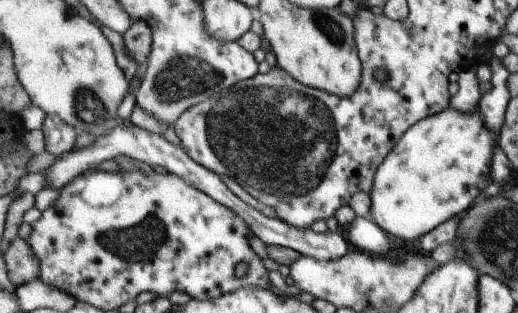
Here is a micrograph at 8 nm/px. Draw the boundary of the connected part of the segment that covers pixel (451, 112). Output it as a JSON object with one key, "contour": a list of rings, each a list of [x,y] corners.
{"contour":[[[450,106],[441,113],[425,118],[408,131],[397,142],[396,149],[377,170],[374,188],[370,194],[372,201],[372,221],[389,235],[405,242],[413,242],[429,234],[437,226],[457,214],[469,210],[477,196],[491,184],[491,158],[493,158],[495,138],[485,128],[481,114],[463,114]]]}

